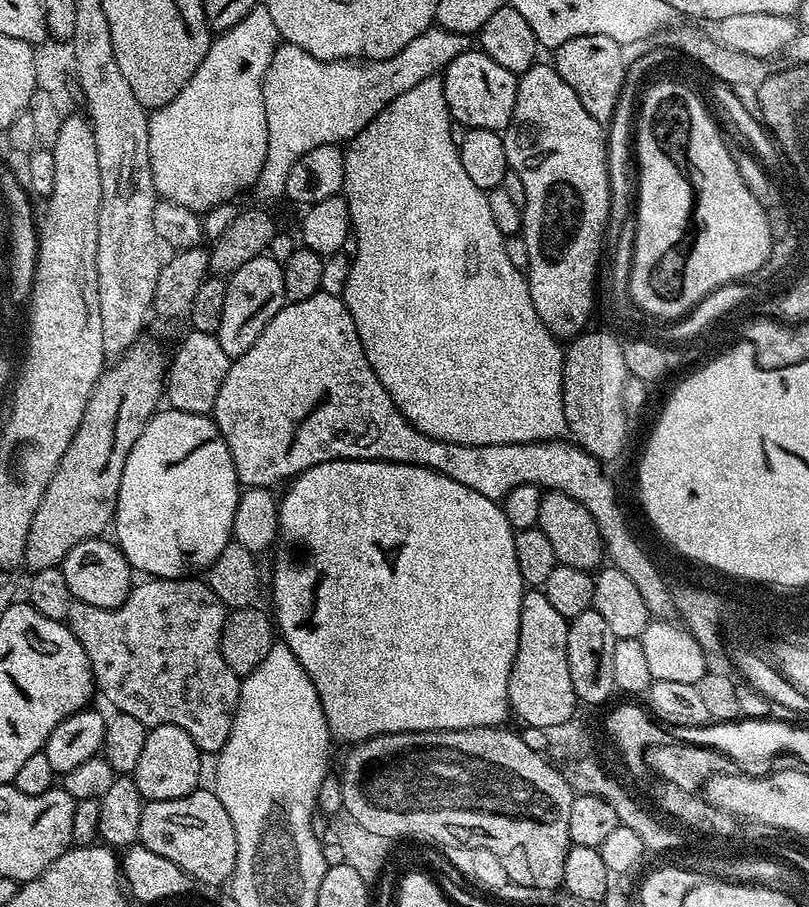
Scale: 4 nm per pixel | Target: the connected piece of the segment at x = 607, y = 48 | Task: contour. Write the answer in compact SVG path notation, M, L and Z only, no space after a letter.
M590 34L570 38L570 42L562 42L562 46L554 49L554 66L562 78L562 82L574 89L574 94L586 106L590 118L594 122L608 126L615 114L615 106L619 100L619 94L623 89L626 79L625 49L614 38L606 38L606 34Z

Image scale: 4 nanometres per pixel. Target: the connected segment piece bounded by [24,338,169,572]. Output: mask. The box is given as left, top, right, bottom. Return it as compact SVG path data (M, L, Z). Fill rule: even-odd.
M139 338L127 350L105 367L98 378L90 398L86 402L86 414L82 414L82 422L66 450L62 454L62 462L56 467L50 486L46 486L46 494L34 514L34 522L30 524L30 534L26 538L24 564L32 572L55 568L78 546L78 542L95 540L109 531L116 514L118 490L122 482L122 470L126 466L126 458L130 458L130 450L134 442L142 434L149 420L156 415L164 396L164 377L168 371L169 357L164 356L160 344L156 340Z

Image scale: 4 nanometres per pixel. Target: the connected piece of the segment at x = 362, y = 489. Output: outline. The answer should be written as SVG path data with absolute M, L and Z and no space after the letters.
M390 460L322 462L292 477L284 490L284 497L278 500L279 535L274 544L276 557L272 560L271 611L279 639L298 658L306 674L310 674L314 690L318 690L329 737L351 746L391 732L445 732L503 725L510 716L508 683L518 650L520 607L526 591L522 574L518 574L518 558L514 558L514 529L506 522L503 507L495 500L482 498L470 486L446 478L446 474Z

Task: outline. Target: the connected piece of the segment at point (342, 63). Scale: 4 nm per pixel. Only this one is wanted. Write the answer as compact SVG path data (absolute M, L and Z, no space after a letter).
M439 26L427 28L422 34L418 34L418 38L414 38L414 42L410 42L398 54L394 54L385 60L319 60L314 58L314 54L306 54L306 50L302 50L302 46L294 46L293 44L279 43L274 50L274 58L270 58L270 66L264 72L264 81L262 82L262 102L266 106L266 130L268 131L268 145L266 146L266 162L262 166L262 174L256 180L254 185L254 193L256 192L257 201L268 202L264 200L281 199L286 192L286 182L290 175L290 170L294 164L298 162L298 158L302 158L304 154L310 152L314 147L322 146L323 144L343 145L345 142L352 140L356 135L363 130L367 124L380 111L385 108L390 102L394 102L394 98L398 98L398 94L406 94L406 90L414 90L414 86L418 86L418 82L426 82L426 78L443 73L444 67L450 62L454 62L454 58L458 58L458 54L469 51L469 37L451 32Z

